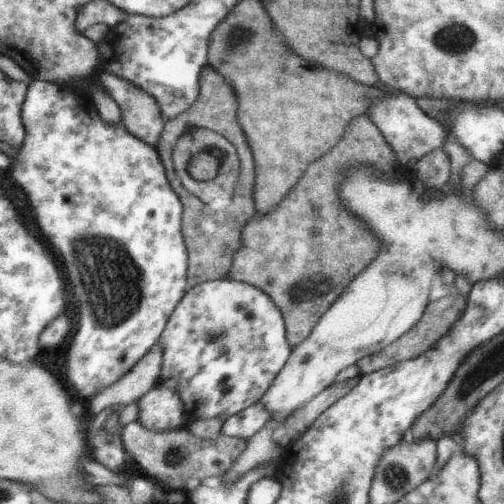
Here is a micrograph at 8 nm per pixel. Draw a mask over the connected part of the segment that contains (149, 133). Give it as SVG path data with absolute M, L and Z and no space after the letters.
M98 69L96 75L118 104L126 130L149 145L156 146L166 122L156 100L133 82L110 71Z

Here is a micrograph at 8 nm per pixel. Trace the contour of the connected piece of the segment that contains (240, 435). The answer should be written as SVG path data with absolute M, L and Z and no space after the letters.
M258 401L224 422L222 432L229 437L248 440L264 428L270 418L271 412L265 409L262 401Z

